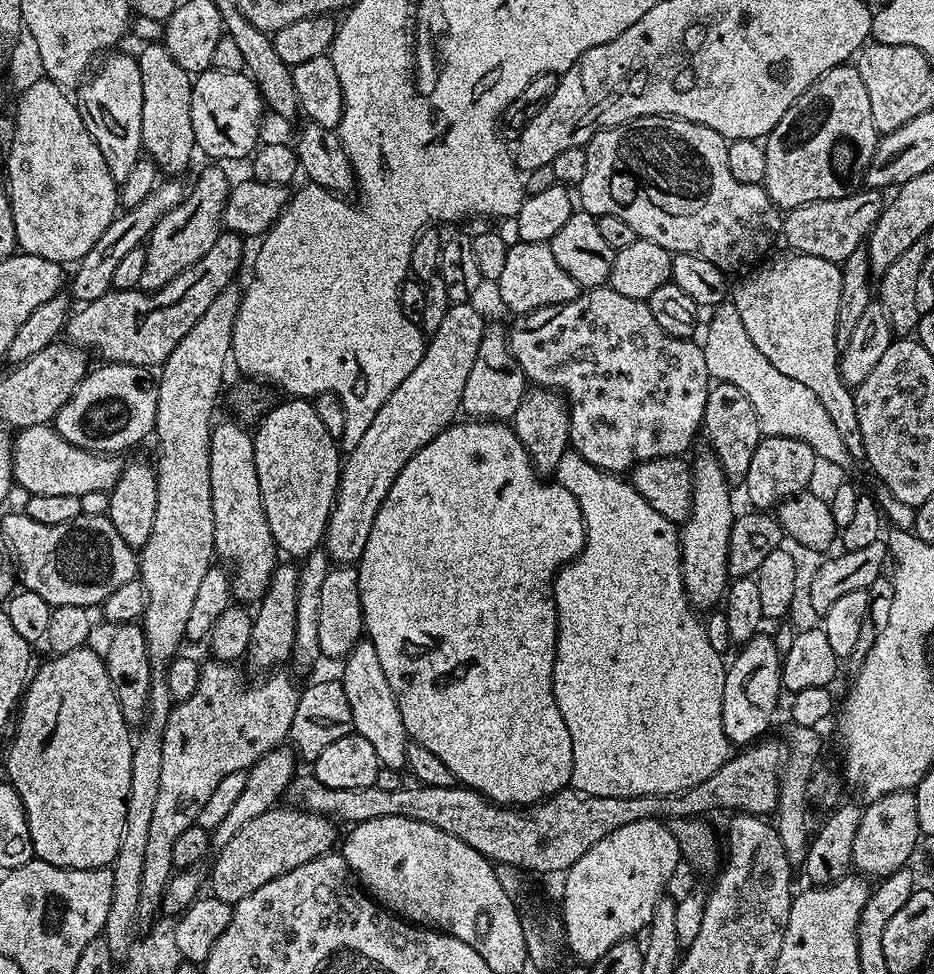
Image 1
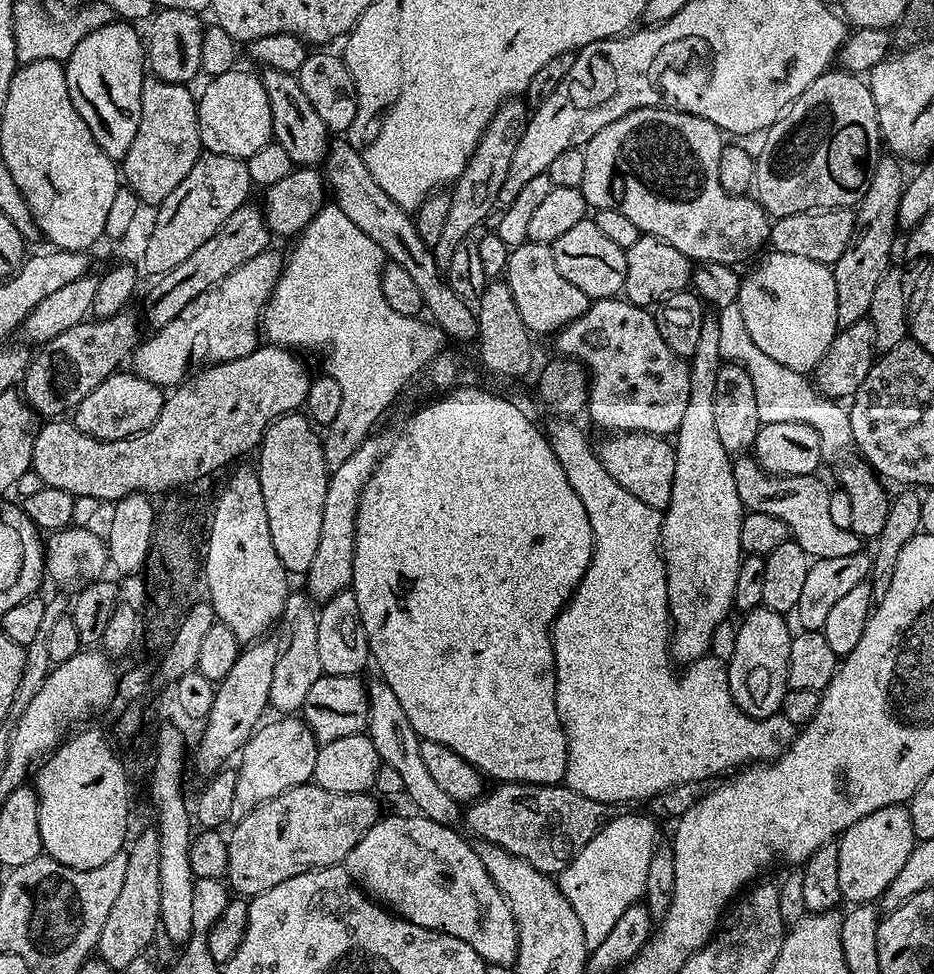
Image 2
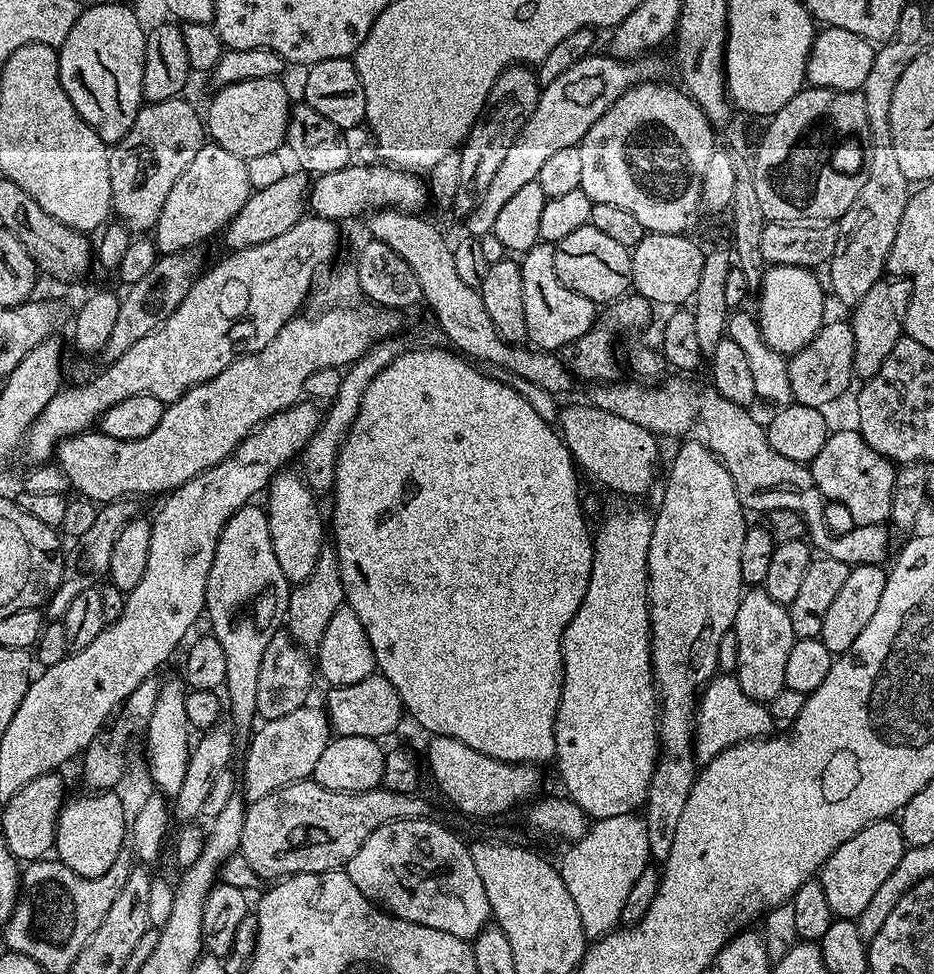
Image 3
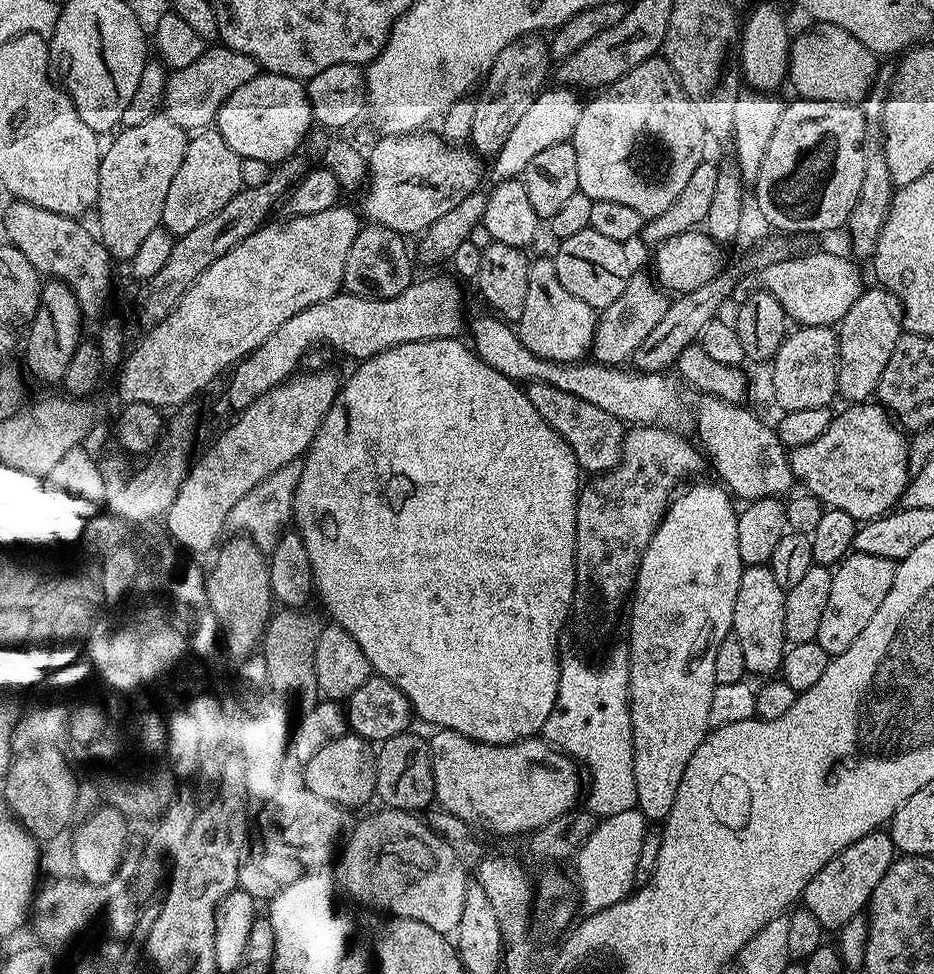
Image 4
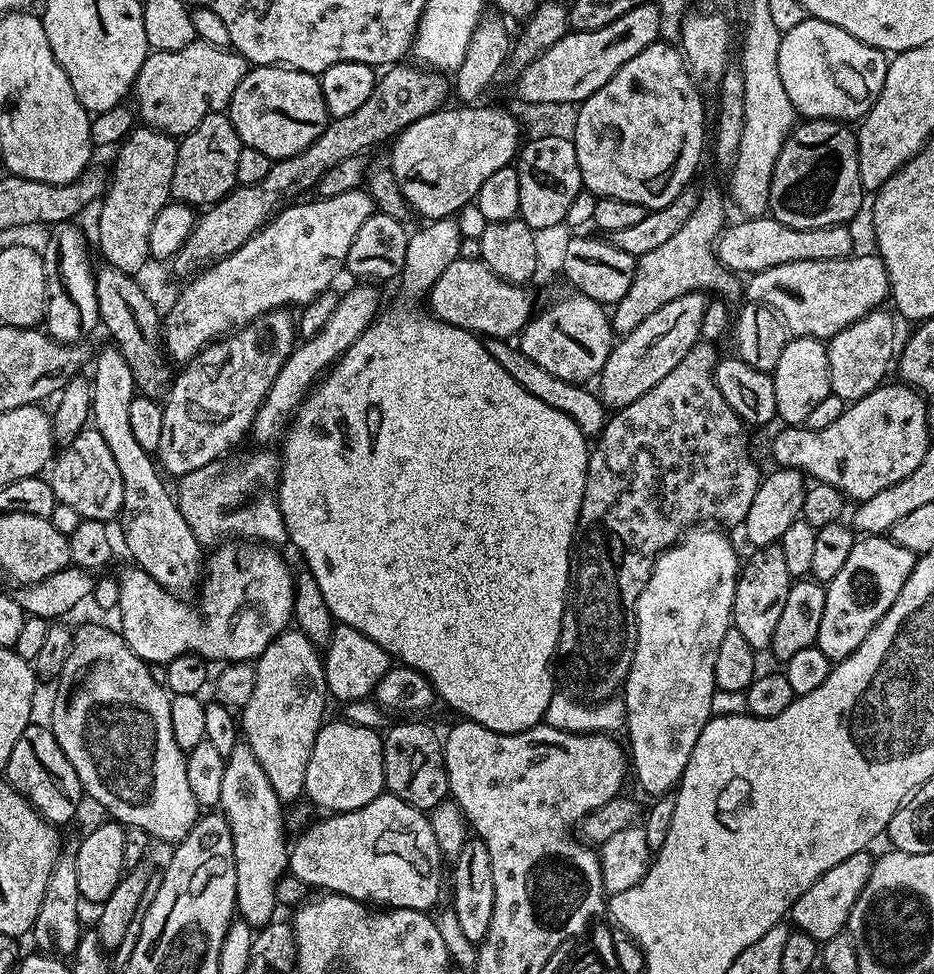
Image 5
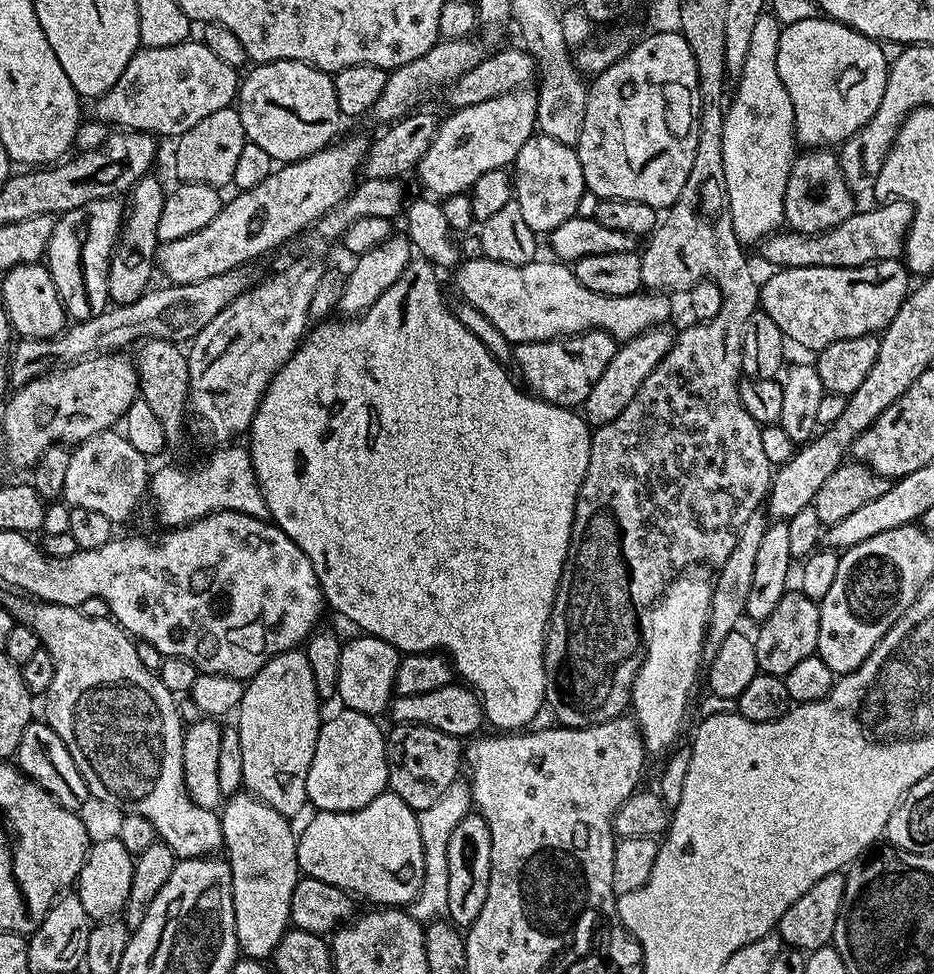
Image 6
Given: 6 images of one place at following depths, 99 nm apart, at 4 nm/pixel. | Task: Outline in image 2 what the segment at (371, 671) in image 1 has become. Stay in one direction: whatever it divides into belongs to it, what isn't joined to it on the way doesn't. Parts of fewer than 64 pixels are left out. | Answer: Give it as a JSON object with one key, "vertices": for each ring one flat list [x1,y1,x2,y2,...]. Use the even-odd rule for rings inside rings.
{"vertices":[[376,678,373,684,367,685,368,690,368,726,366,735,374,742,374,750,378,750,381,764,393,768,402,778,403,795,413,804,419,815,430,818,439,824,456,826,462,820,462,806,446,790,441,790,438,782,426,770,426,762,422,762,421,738,410,726,410,718,406,718,406,710,398,703,394,690,383,678]]}

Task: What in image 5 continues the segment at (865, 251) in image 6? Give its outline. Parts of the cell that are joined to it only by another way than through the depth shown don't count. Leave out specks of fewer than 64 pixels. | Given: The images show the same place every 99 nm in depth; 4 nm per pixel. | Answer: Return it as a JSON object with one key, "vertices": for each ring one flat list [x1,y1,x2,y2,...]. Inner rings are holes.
{"vertices":[[770,214,753,216,751,218,740,218,737,224,729,223,720,233,715,243,714,251,717,259,725,265,732,273,751,274,770,270,770,266,786,266,786,262,818,262,819,260,842,260,853,255,852,236,848,233,847,227,835,224,829,228,791,228,782,222,775,220]]}

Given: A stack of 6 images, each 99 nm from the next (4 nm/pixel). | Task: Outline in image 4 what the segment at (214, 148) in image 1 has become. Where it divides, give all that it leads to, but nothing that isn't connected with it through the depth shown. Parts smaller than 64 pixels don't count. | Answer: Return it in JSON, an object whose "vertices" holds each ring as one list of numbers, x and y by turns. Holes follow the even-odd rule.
{"vertices":[[264,72,238,86,238,90,234,90,234,94,222,102,214,127,222,134,222,138,226,138,226,146,230,146,230,150,234,150,241,160,259,158,261,162,279,165,297,155,296,147,314,128,307,87,289,76]]}

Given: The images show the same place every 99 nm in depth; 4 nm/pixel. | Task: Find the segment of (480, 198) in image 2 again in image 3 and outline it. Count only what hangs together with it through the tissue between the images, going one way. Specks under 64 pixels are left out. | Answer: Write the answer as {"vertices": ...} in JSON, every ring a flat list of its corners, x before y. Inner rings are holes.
{"vertices":[[522,64,505,68,502,75,495,80,494,86,491,87,490,94,487,95,487,101,483,104,483,110,479,112,474,126,472,126,471,130,468,132,467,139,464,140,459,149,461,154,460,186,458,186,456,198,453,201,452,210,454,214,457,213,460,215,460,218,464,218,476,208,480,196,486,192,486,187,490,186,495,171,502,166,502,161,506,158,510,146,517,140,517,135,529,120,530,114,537,109,537,102,541,91,542,88,535,71,531,67]]}

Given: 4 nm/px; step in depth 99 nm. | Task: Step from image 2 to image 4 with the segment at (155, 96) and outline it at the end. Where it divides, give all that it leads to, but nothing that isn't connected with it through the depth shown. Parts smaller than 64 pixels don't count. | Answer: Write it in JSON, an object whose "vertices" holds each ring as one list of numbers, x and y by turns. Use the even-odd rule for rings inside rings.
{"vertices":[[157,114,138,126,121,127,112,138,100,157,100,189,94,212,100,215,98,235,108,247,113,261,130,262,134,254,138,254,138,246,142,246,142,241,150,235,150,230,161,227,162,206,166,206,170,181,174,174,178,174,182,158,186,158,190,136,167,114]]}

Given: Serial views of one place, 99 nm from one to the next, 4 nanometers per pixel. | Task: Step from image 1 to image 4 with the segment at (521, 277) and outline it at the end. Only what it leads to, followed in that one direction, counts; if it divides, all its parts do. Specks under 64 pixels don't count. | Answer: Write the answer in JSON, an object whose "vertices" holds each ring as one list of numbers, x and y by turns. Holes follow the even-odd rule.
{"vertices":[[555,259,532,260,530,282,526,282,526,306,518,322,520,340,526,346,526,350,534,350,538,358,563,364,583,361,592,351,597,315,597,309,586,306,586,302,574,298,574,294,570,294,570,290,565,290,562,282,558,282]]}

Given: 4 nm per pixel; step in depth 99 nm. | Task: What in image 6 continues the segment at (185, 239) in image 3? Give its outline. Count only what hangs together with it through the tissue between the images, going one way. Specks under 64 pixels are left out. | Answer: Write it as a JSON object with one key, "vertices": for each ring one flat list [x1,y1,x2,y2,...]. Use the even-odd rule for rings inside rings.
{"vertices":[[229,106,222,110,214,110,207,118,202,118,198,126,190,126,186,134,182,134,176,141,176,180,180,182,202,182,215,188,223,189,232,184,234,165,242,155,242,146,246,142,242,118,235,107]]}

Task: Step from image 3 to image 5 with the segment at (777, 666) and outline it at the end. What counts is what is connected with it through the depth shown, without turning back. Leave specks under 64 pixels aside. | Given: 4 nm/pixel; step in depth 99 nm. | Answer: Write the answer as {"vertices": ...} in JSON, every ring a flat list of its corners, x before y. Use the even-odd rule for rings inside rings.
{"vertices":[[777,542,770,546,755,549,741,567,737,576,734,602,732,603,732,620,743,638,758,652,771,647,774,629,778,626,779,615,785,606,786,596,792,577,783,558,782,548]]}

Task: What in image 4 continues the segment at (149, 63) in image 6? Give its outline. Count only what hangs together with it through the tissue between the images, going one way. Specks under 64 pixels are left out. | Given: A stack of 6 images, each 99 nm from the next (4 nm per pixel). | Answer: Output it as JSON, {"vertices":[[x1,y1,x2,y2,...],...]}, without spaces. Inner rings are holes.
{"vertices":[[209,47,190,66,177,68,171,73,164,91,163,111,185,130,203,130,215,121,218,110,238,86,261,75,262,69,254,58,233,48]]}

